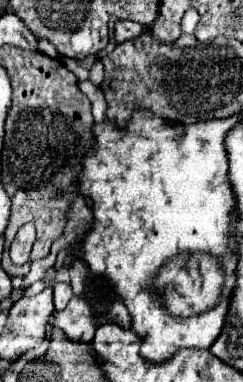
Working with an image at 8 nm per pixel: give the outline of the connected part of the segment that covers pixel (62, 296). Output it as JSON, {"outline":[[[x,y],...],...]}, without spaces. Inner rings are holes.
{"outline":[[[55,284],[53,286],[53,304],[55,304],[55,310],[63,310],[67,306],[67,302],[71,300],[73,292],[71,292],[71,286],[69,284]]]}

